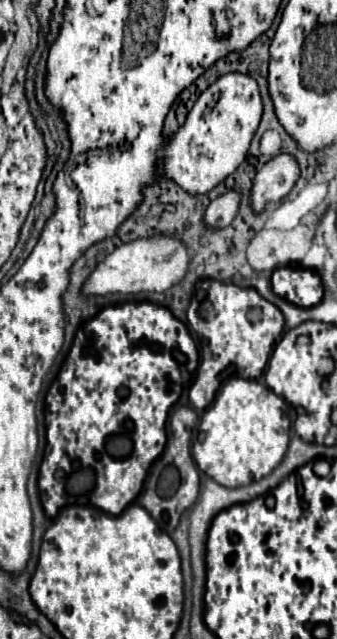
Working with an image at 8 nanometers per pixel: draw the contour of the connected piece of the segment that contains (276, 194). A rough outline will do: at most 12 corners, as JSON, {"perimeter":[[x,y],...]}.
{"perimeter":[[277,154],[253,178],[249,206],[261,214],[299,178],[293,156]]}

